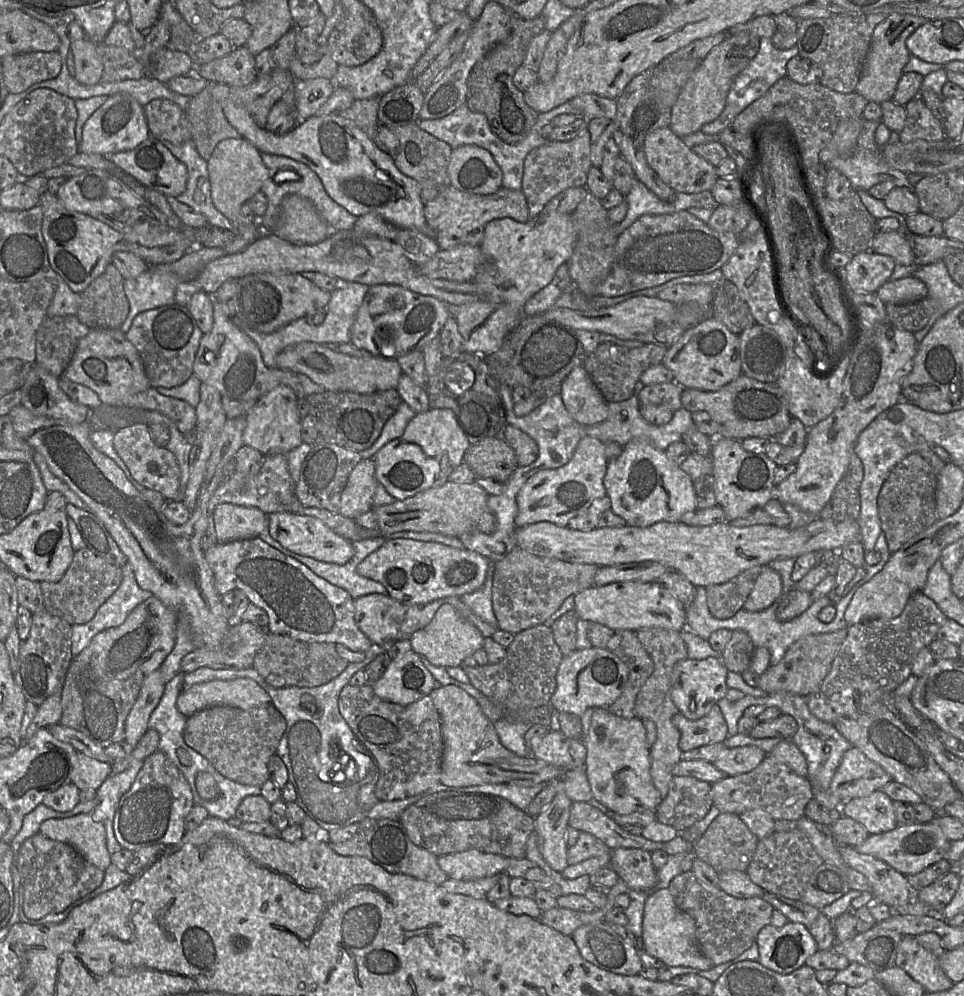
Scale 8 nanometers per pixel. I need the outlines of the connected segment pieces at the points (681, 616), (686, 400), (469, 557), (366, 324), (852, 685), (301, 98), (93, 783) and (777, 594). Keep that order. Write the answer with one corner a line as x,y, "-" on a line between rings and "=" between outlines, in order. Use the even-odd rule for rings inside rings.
627,581
591,586
574,595
574,610
579,619
600,623
612,629
637,631
664,628
683,631
686,628
685,607
657,582
=
745,374
718,391
684,388
681,403
690,412
708,412
719,426
719,437
739,441
751,437
774,439
792,420
786,394
776,383
761,382
=
391,538
357,566
357,573
381,583
394,600
423,606
434,600
474,592
484,584
490,561
476,551
437,542
=
395,284
370,286
350,327
350,342
372,356
397,360
421,351
427,342
439,335
452,315
453,309
435,297
424,296
=
917,591
910,596
898,617
868,619
848,626
847,636
829,673
818,690
806,696
810,712
818,719
834,724
838,719
857,719
871,711
875,703
892,696
894,690
912,674
917,653
929,647
947,619
933,600
=
314,78
300,82
295,100
298,121
304,121
316,115
335,88
333,80
327,78
=
81,752
76,755
76,764
71,770
71,783
79,790
97,790
110,776
111,764
99,761
=
764,565
743,608
751,612
761,611
779,600
781,596
780,574
768,565

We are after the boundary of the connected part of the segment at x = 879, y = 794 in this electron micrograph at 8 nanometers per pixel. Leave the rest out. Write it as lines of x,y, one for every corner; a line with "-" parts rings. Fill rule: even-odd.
882,789
843,802
841,810
843,815
862,824
869,834
887,832
898,825
893,800

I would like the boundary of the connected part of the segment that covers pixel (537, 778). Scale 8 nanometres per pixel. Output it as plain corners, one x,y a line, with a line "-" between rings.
454,685
441,686
434,688
429,696
441,719
443,756
440,783
452,787
508,782
532,786
559,780
567,771
533,755
517,756
505,748
493,722
484,715
478,702
463,689

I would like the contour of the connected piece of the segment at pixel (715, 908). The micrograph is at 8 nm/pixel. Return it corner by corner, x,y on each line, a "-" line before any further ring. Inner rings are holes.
692,870
675,876
668,890
677,907
694,918
698,948
715,966
728,962
749,949
756,941
759,931
770,924
774,911
774,907
763,897
737,898
718,886
705,886

